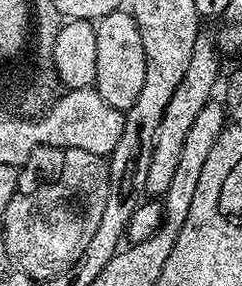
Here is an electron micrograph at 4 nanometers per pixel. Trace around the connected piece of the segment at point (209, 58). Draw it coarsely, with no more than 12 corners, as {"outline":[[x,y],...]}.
{"outline":[[201,30],[163,114],[145,194],[162,197],[194,118],[211,100],[222,52]]}

